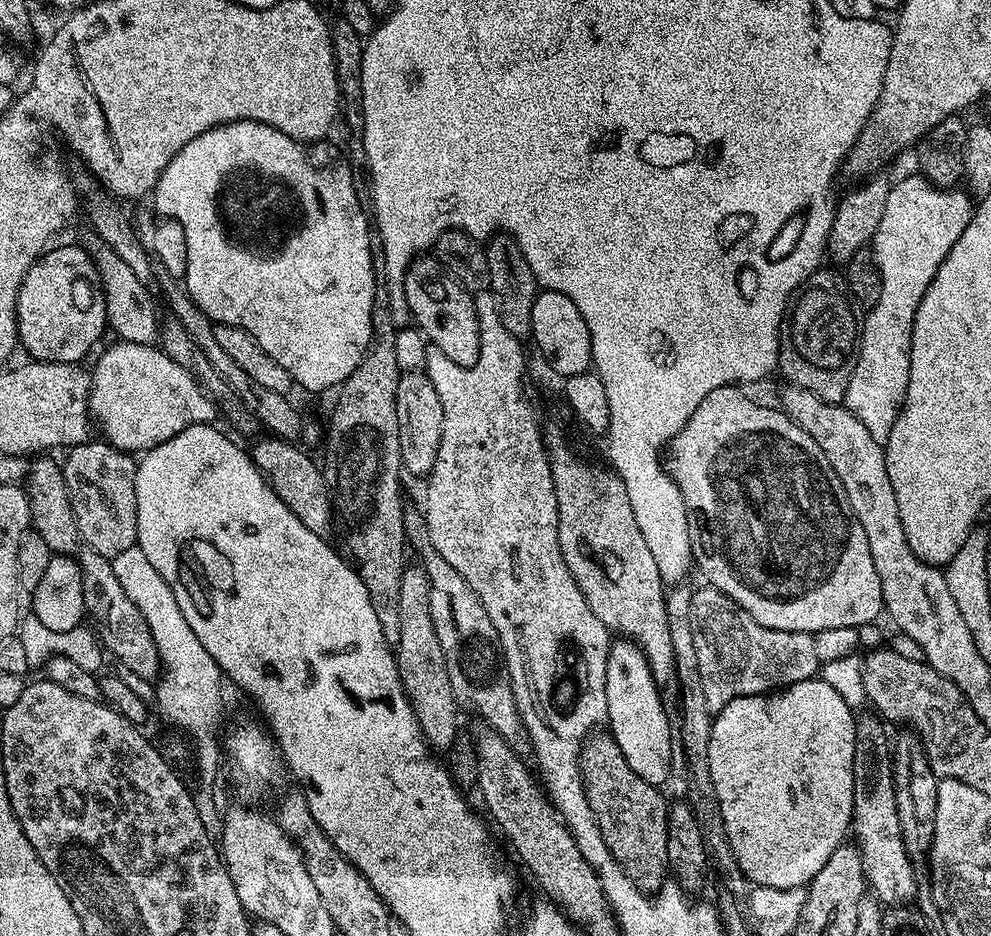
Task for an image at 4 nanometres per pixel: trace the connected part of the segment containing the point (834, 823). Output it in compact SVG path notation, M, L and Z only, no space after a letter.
M819 678L803 680L790 684L783 690L762 696L743 696L734 698L722 709L715 713L710 730L709 768L713 789L716 792L716 804L728 835L729 844L738 866L744 872L745 878L753 885L774 886L775 888L803 888L811 884L812 879L826 866L830 854L849 835L852 822L852 803L854 802L854 742L856 741L856 721L854 709L842 702L842 697L826 682Z

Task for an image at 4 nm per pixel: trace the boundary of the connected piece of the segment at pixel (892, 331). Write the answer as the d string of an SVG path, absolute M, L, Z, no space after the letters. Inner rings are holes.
M913 174L908 176L904 181L895 181L895 191L889 195L886 202L886 214L884 220L878 226L876 231L876 239L874 241L874 255L876 257L876 265L880 271L880 297L876 304L871 305L870 312L872 312L872 328L865 327L862 332L862 339L859 342L859 349L856 354L856 369L854 374L850 374L850 382L848 383L848 389L844 395L844 404L852 411L858 418L858 422L862 422L862 426L866 426L866 430L870 430L870 434L874 434L874 438L878 441L885 441L892 429L892 422L897 420L900 416L900 409L902 407L902 397L906 394L906 386L908 385L908 379L910 378L910 346L912 345L912 327L914 326L914 318L916 317L916 311L918 306L922 302L924 297L924 290L930 286L932 276L938 274L938 266L942 266L944 259L948 257L948 251L950 246L954 246L957 236L962 234L965 223L972 217L974 211L973 201L968 201L966 197L960 193L960 190L949 190L946 188L937 188L935 184L931 184L929 180L925 180L923 176L919 174Z

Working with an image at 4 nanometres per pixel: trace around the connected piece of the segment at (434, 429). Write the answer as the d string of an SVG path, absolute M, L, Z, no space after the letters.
M401 371L396 395L398 410L398 446L400 447L400 463L403 471L412 476L427 477L438 458L438 446L442 446L442 398L438 398L438 390L434 390L434 382L430 382L428 373Z

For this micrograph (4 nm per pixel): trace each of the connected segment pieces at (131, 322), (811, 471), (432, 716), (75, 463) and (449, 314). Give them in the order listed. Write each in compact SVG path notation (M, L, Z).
M99 238L90 244L90 255L96 263L100 275L100 284L104 288L104 319L107 327L117 332L117 337L126 342L139 344L157 343L162 327L161 317L156 317L156 304L148 293L149 285L134 275L134 270L114 254L110 246L106 246Z
M729 386L729 387L726 387L726 388L719 388L719 389L718 389L718 390L710 390L710 394L706 394L706 398L702 398L702 402L701 402L701 403L700 403L700 404L699 404L699 405L698 405L698 407L697 407L697 408L696 408L696 409L695 409L695 410L694 410L694 414L690 414L690 418L689 418L689 419L688 419L688 421L687 421L687 422L686 422L686 426L682 426L682 430L678 430L678 434L677 434L677 435L676 435L676 437L674 437L674 438L673 438L673 439L672 439L672 441L671 441L671 442L670 442L670 443L669 443L669 444L668 444L668 445L667 445L667 448L666 448L666 471L667 471L667 473L668 473L668 475L669 475L669 476L671 476L671 478L672 478L672 481L674 481L674 482L675 482L675 483L676 483L676 485L677 485L677 486L678 486L678 490L679 490L679 491L680 491L680 493L681 493L681 494L682 494L682 502L686 502L686 510L687 510L687 511L688 511L688 525L689 525L689 526L690 526L690 538L691 538L691 539L692 539L692 558L693 558L693 561L694 561L694 564L695 564L695 567L696 567L696 568L697 568L697 569L698 569L698 570L699 570L699 567L700 567L700 572L701 572L701 574L702 574L702 575L704 575L704 576L705 576L705 578L706 578L706 579L708 579L708 580L705 580L705 581L707 581L707 583L708 583L708 584L709 584L709 585L711 585L711 587L714 587L714 588L717 588L717 589L718 589L718 590L719 590L719 591L720 591L720 592L721 592L721 593L722 593L722 594L726 594L726 595L727 595L727 596L728 596L728 597L729 597L729 598L730 598L730 599L732 599L732 600L733 600L733 601L734 601L734 602L738 602L738 606L742 606L742 610L746 610L746 614L750 614L750 618L754 618L754 622L758 622L758 623L759 623L759 624L761 624L761 625L762 625L762 626L766 626L766 627L767 627L767 628L769 628L769 629L770 629L770 630L782 630L782 631L783 631L783 632L810 632L810 633L813 633L813 634L815 634L815 633L817 633L817 632L821 632L821 631L822 631L822 630L838 630L838 626L846 626L846 627L847 627L847 628L854 628L854 629L857 629L857 630L860 630L860 629L863 629L863 627L862 627L862 626L863 626L863 624L868 624L868 623L870 623L870 622L871 622L871 620L876 620L876 619L878 619L878 618L879 618L879 616L882 616L882 613L883 613L883 612L884 612L884 599L883 599L883 598L882 598L882 582L878 582L878 570L874 570L874 558L870 558L870 546L869 546L869 545L868 545L868 543L867 543L867 542L866 542L866 533L865 533L865 532L864 532L864 531L862 531L862 522L858 522L858 518L854 518L854 510L850 510L850 502L849 502L849 501L848 501L848 499L847 499L847 498L846 498L846 490L845 490L845 489L844 489L844 487L843 487L843 486L842 486L842 482L838 482L838 474L834 474L834 473L833 473L833 472L832 472L832 467L831 467L831 466L830 466L830 462L826 462L826 454L822 454L822 450L818 450L818 442L814 442L814 438L810 438L810 434L806 434L806 430L802 430L802 426L798 426L798 425L797 425L797 424L795 424L795 422L794 422L794 421L792 421L792 418L791 418L791 416L788 416L788 415L786 415L786 414L785 414L785 412L783 412L783 410L781 410L781 409L780 409L780 408L779 408L779 407L776 407L776 408L767 408L767 406L766 406L766 405L764 405L764 404L755 404L755 402L754 402L754 401L752 401L752 400L751 400L751 398L750 398L750 397L748 397L748 396L747 396L747 394L746 394L746 393L744 393L744 392L747 392L747 391L744 391L744 390L741 390L741 389L740 389L740 388L739 388L739 387L736 387L736 386Z
M419 562L409 563L402 574L401 585L398 586L398 623L400 634L394 651L404 692L408 695L408 701L418 718L428 747L433 750L447 750L458 735L458 705L450 686L442 642L438 642L434 618L430 618L430 578L426 578L426 570Z
M100 438L67 449L62 471L80 538L98 554L114 557L137 547L136 465L129 453Z
M413 263L406 274L406 302L412 311L415 327L424 331L427 343L442 350L450 362L463 368L474 366L480 357L482 329L476 313L473 293L467 292L460 283L453 280L443 268L432 264Z

